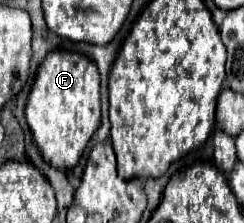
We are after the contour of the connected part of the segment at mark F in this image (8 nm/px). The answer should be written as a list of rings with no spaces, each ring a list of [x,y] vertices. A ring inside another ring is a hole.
[[[50,52],[32,84],[26,120],[42,158],[58,170],[72,170],[100,126],[100,74],[96,64],[84,54]]]

